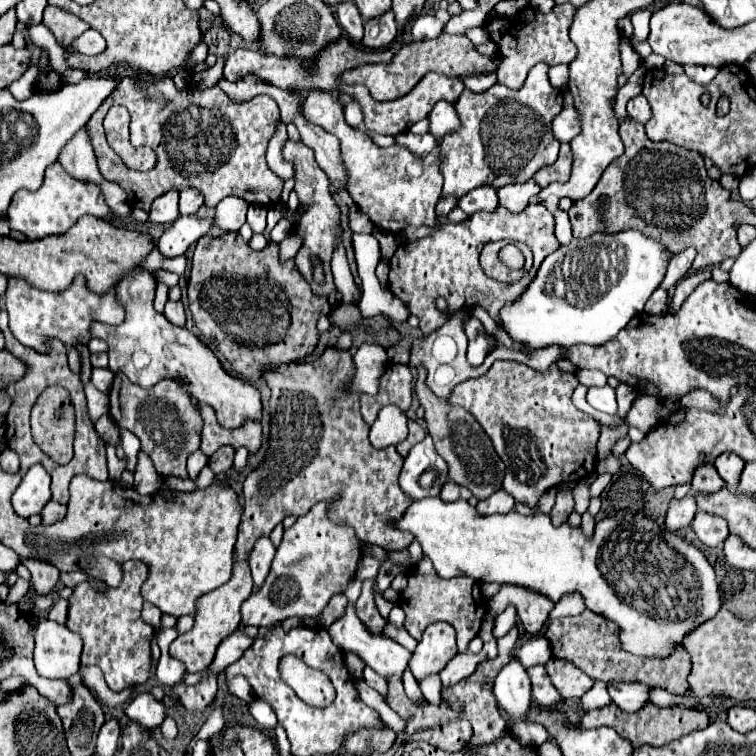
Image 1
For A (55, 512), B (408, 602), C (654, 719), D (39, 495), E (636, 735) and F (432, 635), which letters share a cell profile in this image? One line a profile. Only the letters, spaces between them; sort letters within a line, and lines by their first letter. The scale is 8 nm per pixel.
A
B
C E
D
F

